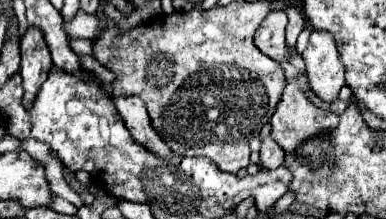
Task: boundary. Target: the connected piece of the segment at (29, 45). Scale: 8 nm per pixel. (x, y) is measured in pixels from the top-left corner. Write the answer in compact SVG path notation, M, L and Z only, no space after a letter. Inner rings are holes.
M28 28L20 42L20 76L22 76L22 86L24 86L24 106L26 110L32 110L34 100L40 92L40 86L48 80L48 72L52 68L52 58L48 52L48 46L42 38L42 32L38 28Z

